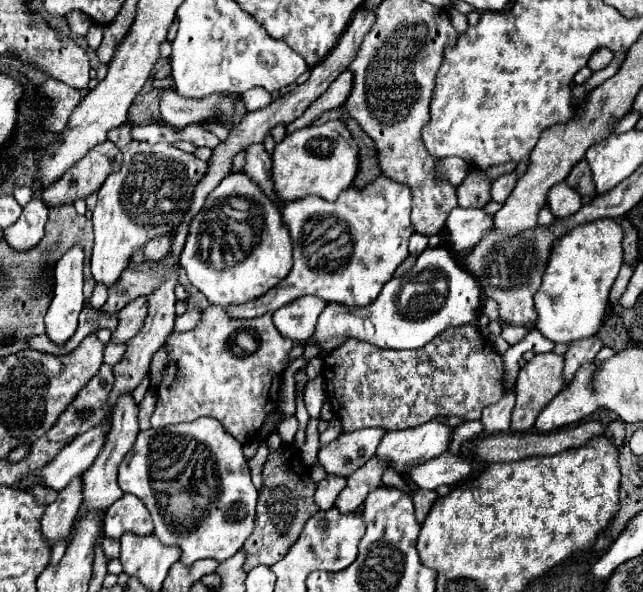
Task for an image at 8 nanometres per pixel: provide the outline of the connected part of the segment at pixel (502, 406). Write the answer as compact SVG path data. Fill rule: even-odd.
M506 392L500 402L492 404L492 406L486 406L484 412L482 412L484 432L488 432L488 434L508 432L514 404L516 404L516 394L514 392Z

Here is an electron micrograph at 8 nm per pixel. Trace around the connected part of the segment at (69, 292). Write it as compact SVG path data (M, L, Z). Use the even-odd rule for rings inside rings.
M72 246L58 262L56 262L56 286L54 286L54 298L50 302L50 308L44 316L44 324L46 324L46 336L54 342L54 344L66 344L76 328L78 328L78 314L84 308L84 296L82 296L82 284L84 284L84 276L82 276L82 268L84 268L84 250L80 246Z

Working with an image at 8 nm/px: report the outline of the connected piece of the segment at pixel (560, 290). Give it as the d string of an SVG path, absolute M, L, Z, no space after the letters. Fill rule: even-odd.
M600 218L570 228L550 250L542 286L534 296L536 330L552 342L574 342L594 336L602 326L610 288L622 266L622 226L614 218Z

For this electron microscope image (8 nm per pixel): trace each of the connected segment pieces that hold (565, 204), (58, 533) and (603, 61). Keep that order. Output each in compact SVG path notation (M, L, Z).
M560 182L548 192L548 208L556 218L568 218L582 208L582 200L574 188L570 188L566 182Z
M78 476L76 480L72 480L72 484L62 488L60 496L46 508L42 518L42 532L50 544L54 544L60 538L66 540L70 536L82 500L84 496L80 496L80 476Z
M600 48L600 50L596 50L596 52L590 56L590 60L588 60L588 68L590 68L592 72L602 70L602 68L606 68L606 66L610 64L612 58L614 58L614 54L612 54L608 48Z

